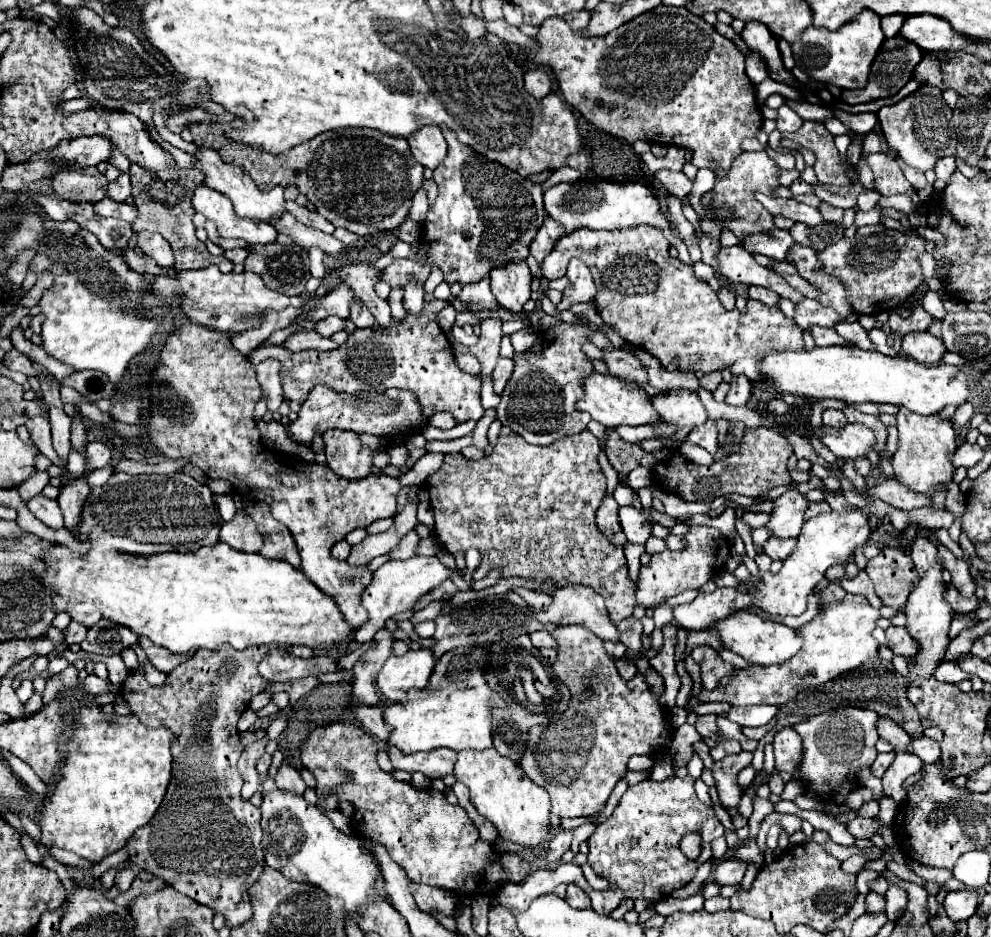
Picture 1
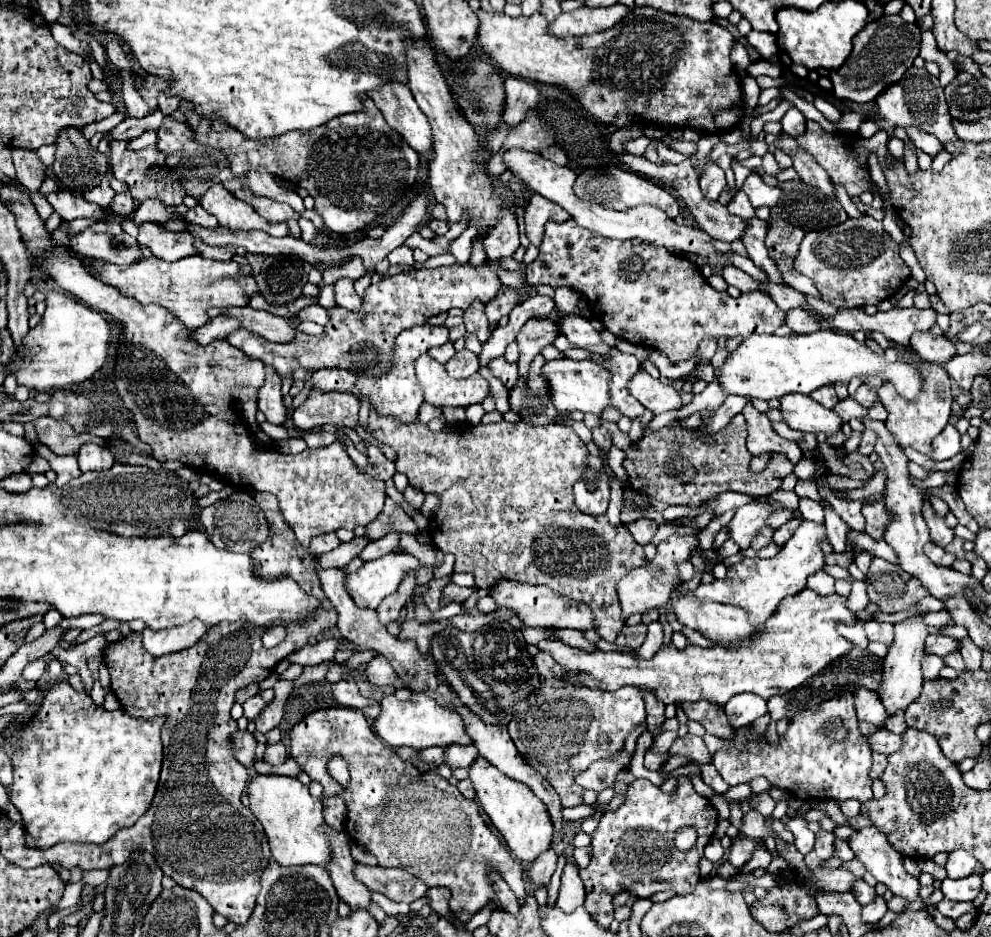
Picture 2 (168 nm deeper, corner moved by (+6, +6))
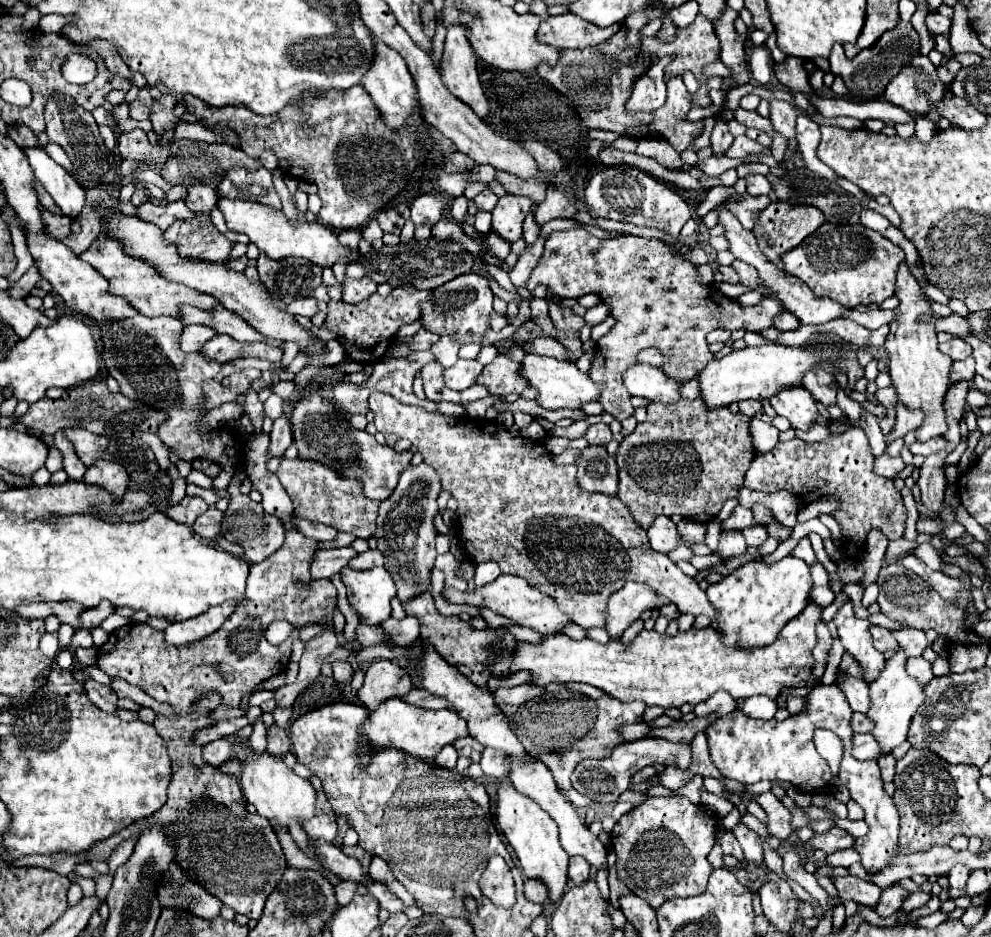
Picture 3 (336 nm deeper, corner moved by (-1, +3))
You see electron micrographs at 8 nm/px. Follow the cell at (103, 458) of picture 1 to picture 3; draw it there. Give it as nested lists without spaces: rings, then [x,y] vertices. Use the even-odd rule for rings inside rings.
[[[101,462],[101,464],[95,464],[93,468],[89,468],[85,472],[85,478],[83,478],[85,484],[95,484],[95,486],[101,486],[103,490],[107,490],[111,496],[113,496],[113,502],[121,502],[125,492],[129,490],[131,486],[131,480],[129,480],[129,474],[125,472],[125,468],[117,462]]]

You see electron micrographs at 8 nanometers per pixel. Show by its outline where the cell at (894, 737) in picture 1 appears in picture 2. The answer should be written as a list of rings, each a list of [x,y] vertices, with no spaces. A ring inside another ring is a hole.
[[[858,689],[854,693],[856,699],[856,707],[858,707],[858,719],[860,721],[868,721],[872,725],[876,725],[878,729],[886,727],[886,709],[882,705],[882,701],[878,699],[876,693],[868,691],[868,689]]]

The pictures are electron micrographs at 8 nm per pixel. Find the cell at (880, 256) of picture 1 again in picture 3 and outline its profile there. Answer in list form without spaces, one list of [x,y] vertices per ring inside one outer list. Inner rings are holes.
[[[825,222],[811,236],[807,236],[799,246],[785,252],[781,260],[783,260],[785,272],[803,280],[817,296],[827,296],[845,308],[855,308],[859,304],[881,304],[883,300],[895,294],[897,268],[905,260],[905,254],[897,244],[893,244],[891,240],[887,240],[875,230],[863,228],[863,224],[853,224],[853,226],[841,224],[839,226],[839,224]]]

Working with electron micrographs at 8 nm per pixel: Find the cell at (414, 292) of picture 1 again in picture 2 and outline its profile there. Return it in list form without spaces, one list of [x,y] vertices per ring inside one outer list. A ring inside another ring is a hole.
[[[398,247],[398,249],[394,249],[394,251],[390,253],[388,261],[390,261],[390,265],[402,265],[402,267],[406,267],[408,271],[414,269],[412,249],[408,249],[408,247]]]

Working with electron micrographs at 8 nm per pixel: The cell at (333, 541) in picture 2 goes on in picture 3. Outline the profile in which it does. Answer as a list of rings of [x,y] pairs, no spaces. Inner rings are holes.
[[[293,514],[293,524],[295,524],[295,528],[303,534],[303,536],[307,536],[307,538],[311,538],[311,540],[333,540],[335,536],[337,536],[337,532],[333,530],[333,528],[329,528],[329,526],[323,526],[323,524],[319,524],[319,522],[311,522],[311,520],[303,520],[303,518],[297,518],[295,514]]]

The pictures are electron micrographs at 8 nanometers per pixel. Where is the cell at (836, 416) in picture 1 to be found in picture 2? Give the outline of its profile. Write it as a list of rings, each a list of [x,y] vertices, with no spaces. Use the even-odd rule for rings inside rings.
[[[826,385],[826,389],[814,391],[810,397],[812,397],[814,401],[818,401],[818,403],[820,403],[822,407],[826,407],[826,409],[834,409],[836,403],[838,403],[838,397],[836,397],[832,385]]]

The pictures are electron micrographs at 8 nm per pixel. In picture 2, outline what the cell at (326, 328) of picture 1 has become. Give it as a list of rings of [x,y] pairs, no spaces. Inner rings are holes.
[[[310,305],[310,307],[304,307],[300,313],[298,313],[298,319],[300,321],[314,321],[318,325],[326,325],[328,321],[328,311],[320,305]]]

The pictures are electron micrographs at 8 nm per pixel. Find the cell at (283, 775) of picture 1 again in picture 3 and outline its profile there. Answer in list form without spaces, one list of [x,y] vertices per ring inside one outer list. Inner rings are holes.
[[[273,724],[269,730],[267,730],[267,750],[273,754],[273,756],[279,756],[283,752],[287,752],[291,746],[291,740],[289,740],[289,734],[287,730],[279,728],[277,724]]]

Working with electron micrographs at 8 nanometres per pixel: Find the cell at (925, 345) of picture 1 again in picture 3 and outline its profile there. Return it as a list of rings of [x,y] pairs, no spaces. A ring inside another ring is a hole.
[[[953,338],[953,340],[949,340],[949,342],[943,342],[943,344],[939,344],[939,350],[941,350],[943,354],[951,356],[953,360],[965,360],[965,358],[969,358],[971,352],[973,352],[973,348],[971,348],[963,338]]]

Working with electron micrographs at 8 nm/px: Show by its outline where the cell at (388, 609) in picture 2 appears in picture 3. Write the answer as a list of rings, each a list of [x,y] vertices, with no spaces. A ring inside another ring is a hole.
[[[409,464],[395,488],[395,492],[381,502],[377,516],[377,550],[385,556],[385,568],[397,586],[397,598],[401,602],[419,596],[431,586],[431,570],[435,564],[435,538],[437,528],[433,518],[437,516],[437,496],[441,492],[441,480],[433,466]]]

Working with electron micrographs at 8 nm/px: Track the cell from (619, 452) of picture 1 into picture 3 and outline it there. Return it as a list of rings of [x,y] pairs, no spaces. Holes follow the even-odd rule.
[[[599,422],[599,424],[589,426],[585,438],[589,444],[607,444],[611,440],[611,430],[605,422]]]

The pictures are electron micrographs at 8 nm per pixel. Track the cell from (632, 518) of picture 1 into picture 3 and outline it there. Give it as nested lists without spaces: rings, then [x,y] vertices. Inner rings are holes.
[[[657,516],[653,526],[647,530],[647,536],[649,536],[651,548],[663,554],[671,552],[681,540],[677,524],[669,516]]]

